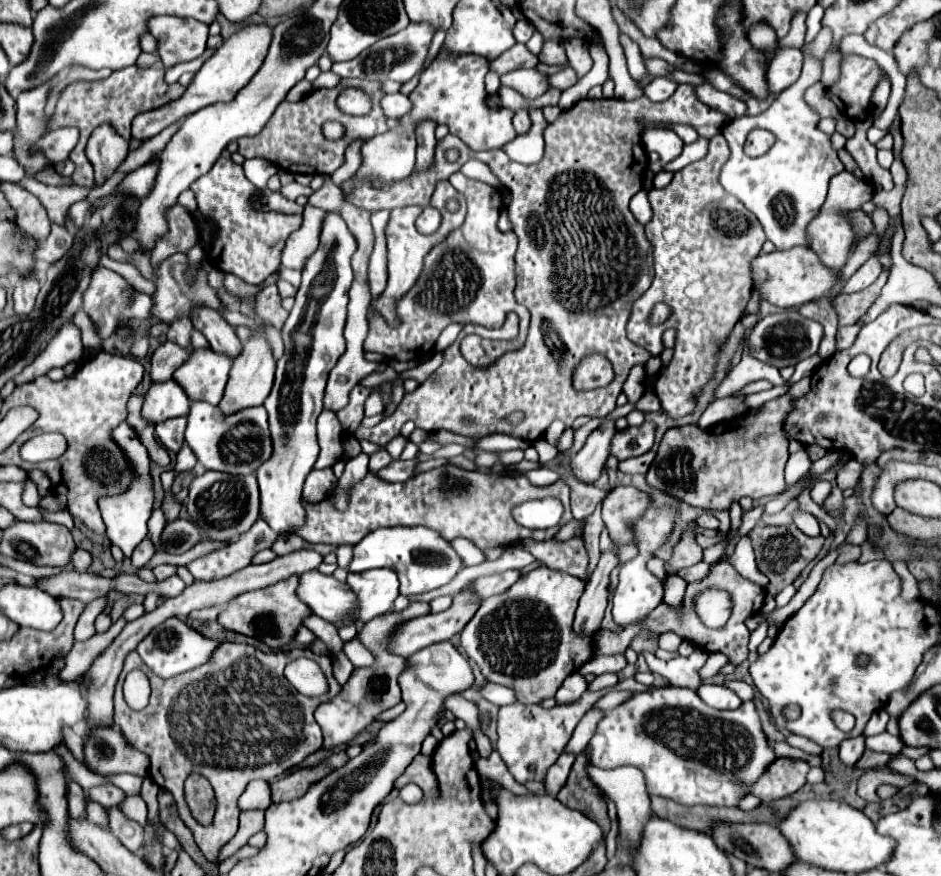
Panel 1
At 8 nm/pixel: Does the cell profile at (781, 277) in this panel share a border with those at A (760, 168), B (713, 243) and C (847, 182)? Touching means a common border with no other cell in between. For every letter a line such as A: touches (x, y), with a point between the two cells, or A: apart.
A: touches (792, 248)
B: touches (750, 270)
C: touches (821, 261)

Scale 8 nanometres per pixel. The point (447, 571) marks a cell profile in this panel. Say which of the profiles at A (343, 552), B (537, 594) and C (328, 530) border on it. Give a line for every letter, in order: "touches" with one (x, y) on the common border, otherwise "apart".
A: touches (352, 558)
B: apart
C: touches (407, 526)

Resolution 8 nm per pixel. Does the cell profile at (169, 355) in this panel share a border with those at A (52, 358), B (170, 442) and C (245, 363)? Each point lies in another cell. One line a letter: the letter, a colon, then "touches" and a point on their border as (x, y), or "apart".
A: apart
B: apart
C: apart

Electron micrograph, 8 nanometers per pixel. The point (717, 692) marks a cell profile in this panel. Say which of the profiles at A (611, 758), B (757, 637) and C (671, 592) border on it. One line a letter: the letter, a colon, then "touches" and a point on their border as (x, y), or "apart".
A: touches (715, 707)
B: apart
C: apart

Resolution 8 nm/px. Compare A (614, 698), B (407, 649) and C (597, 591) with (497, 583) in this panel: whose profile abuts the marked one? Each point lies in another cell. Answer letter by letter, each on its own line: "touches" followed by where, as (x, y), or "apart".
A: apart
B: touches (474, 591)
C: apart

